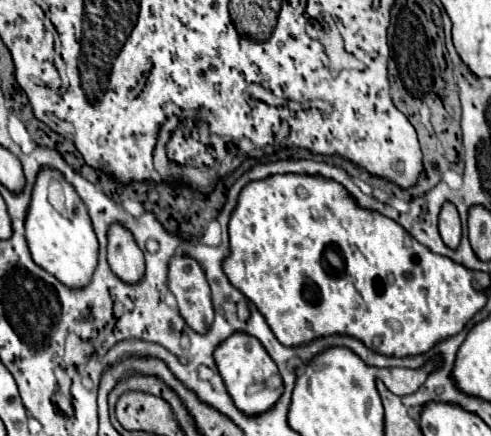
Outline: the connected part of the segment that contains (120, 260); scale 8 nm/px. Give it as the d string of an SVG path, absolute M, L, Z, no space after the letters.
M113 225L109 229L109 247L107 247L107 261L111 271L129 285L135 285L143 279L145 273L145 259L137 243L133 241L131 233L121 225Z

